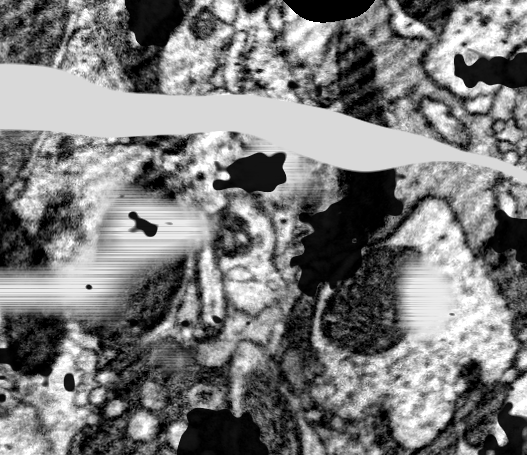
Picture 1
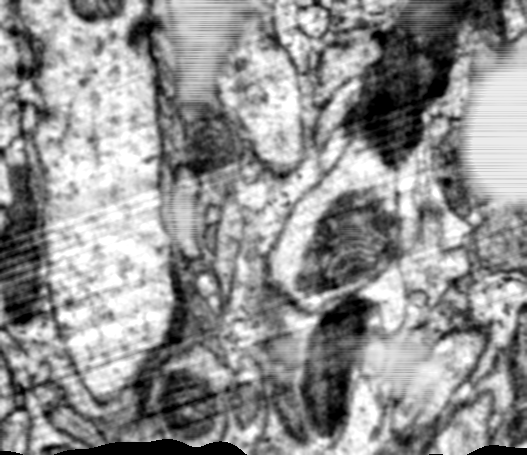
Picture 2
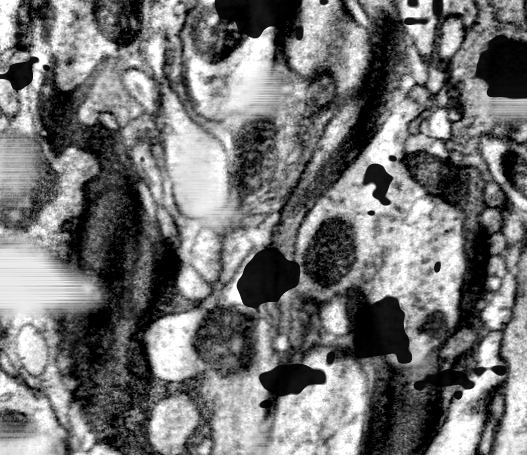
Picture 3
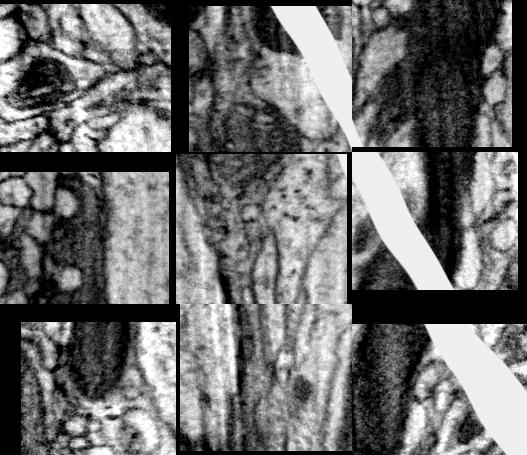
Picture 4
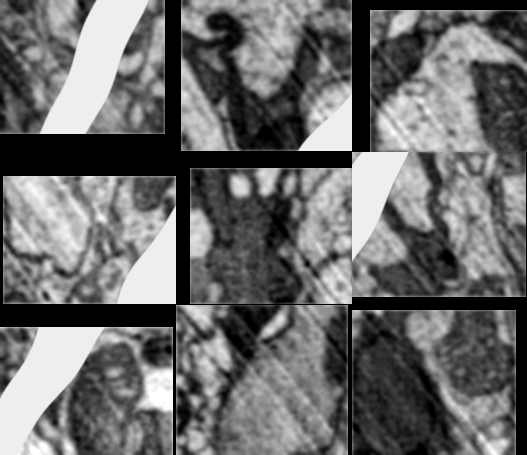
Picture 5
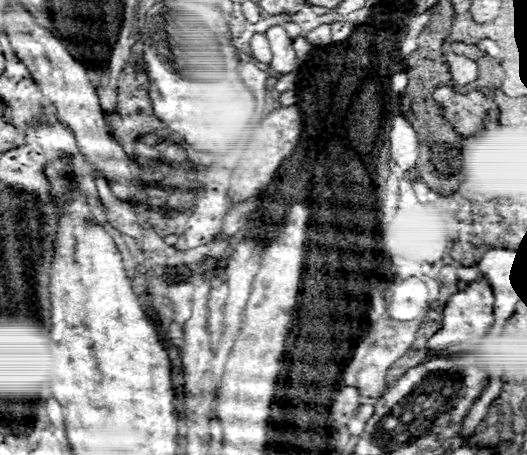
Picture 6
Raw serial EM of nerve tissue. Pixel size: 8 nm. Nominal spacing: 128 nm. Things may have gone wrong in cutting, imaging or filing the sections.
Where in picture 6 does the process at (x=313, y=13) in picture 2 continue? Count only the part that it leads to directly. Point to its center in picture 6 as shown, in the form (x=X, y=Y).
(x=260, y=49)

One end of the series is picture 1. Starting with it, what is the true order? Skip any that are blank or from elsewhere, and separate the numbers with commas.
1, 5, 3, 6, 4, 2

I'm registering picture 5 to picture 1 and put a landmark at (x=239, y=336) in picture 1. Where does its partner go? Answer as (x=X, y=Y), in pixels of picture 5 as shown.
(x=137, y=344)

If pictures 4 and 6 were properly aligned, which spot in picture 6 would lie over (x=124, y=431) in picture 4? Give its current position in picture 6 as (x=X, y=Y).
(x=31, y=440)

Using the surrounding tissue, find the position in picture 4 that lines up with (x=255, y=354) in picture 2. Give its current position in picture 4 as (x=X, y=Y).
(x=306, y=348)

